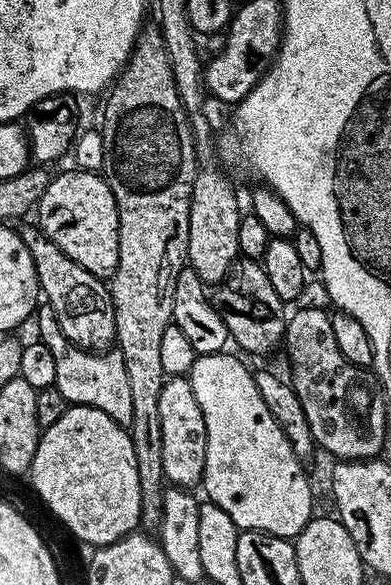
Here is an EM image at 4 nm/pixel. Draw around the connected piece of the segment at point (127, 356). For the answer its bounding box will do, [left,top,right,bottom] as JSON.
[101,25,197,532]

